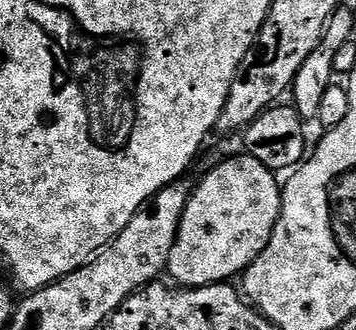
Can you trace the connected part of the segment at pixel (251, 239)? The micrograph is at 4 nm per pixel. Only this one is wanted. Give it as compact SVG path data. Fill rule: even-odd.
M229 155L224 158L225 162L222 163L218 169L213 169L201 182L198 183L197 189L192 190L187 207L183 211L183 219L181 220L181 226L177 232L177 238L175 239L175 247L171 251L169 256L169 264L167 266L168 276L173 276L178 286L188 287L191 289L198 289L204 285L219 285L228 282L229 277L236 278L238 275L244 274L245 268L254 261L259 254L267 247L267 243L271 239L271 235L275 231L275 223L281 218L281 191L282 186L279 184L279 177L274 170L269 169L263 163L259 163L259 159L248 155Z

